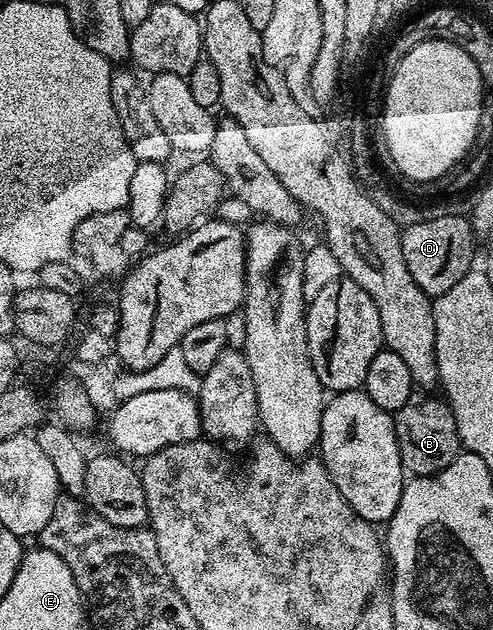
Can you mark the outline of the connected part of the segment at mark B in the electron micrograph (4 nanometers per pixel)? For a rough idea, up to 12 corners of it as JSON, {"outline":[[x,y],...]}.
{"outline":[[444,398],[393,415],[401,468],[439,473],[463,450]]}

